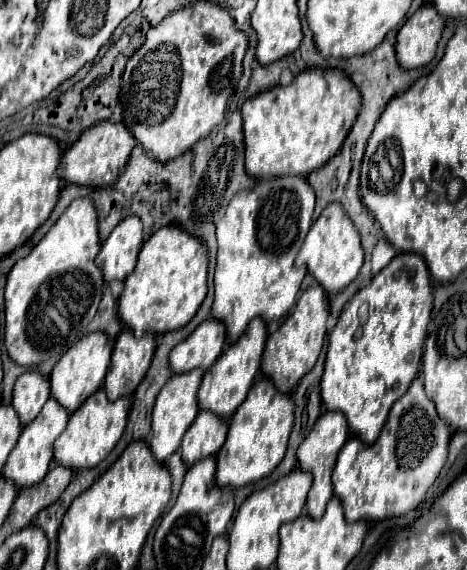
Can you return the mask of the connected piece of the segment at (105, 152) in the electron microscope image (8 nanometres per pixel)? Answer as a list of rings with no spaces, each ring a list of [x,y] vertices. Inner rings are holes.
[[[103,120],[89,130],[85,130],[79,140],[61,156],[59,176],[65,182],[81,184],[81,186],[111,186],[115,184],[119,172],[125,168],[131,150],[135,148],[135,138],[131,136],[129,128],[123,122],[109,122]]]

